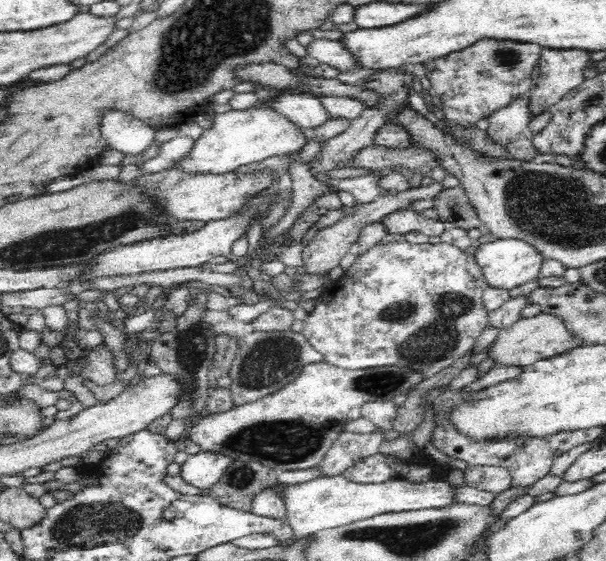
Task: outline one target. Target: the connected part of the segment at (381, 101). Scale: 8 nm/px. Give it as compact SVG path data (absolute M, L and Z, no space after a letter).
M415 76L411 83L403 80L403 83L397 85L395 89L379 92L378 98L371 105L368 105L355 119L350 120L349 127L346 130L319 142L318 150L307 162L309 173L315 177L315 175L333 173L333 171L341 171L341 169L353 166L355 157L363 149L374 145L375 137L381 131L381 127L385 127L385 124L393 122L395 117L399 117L403 113L403 109L410 109L409 99L411 97L409 95L411 95L413 89L418 89L418 79Z

